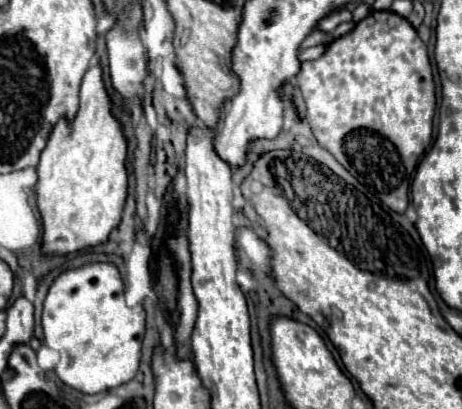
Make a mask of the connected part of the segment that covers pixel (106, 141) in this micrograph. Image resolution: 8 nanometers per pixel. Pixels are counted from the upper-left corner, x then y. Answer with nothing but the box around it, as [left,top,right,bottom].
[38,63,128,253]

